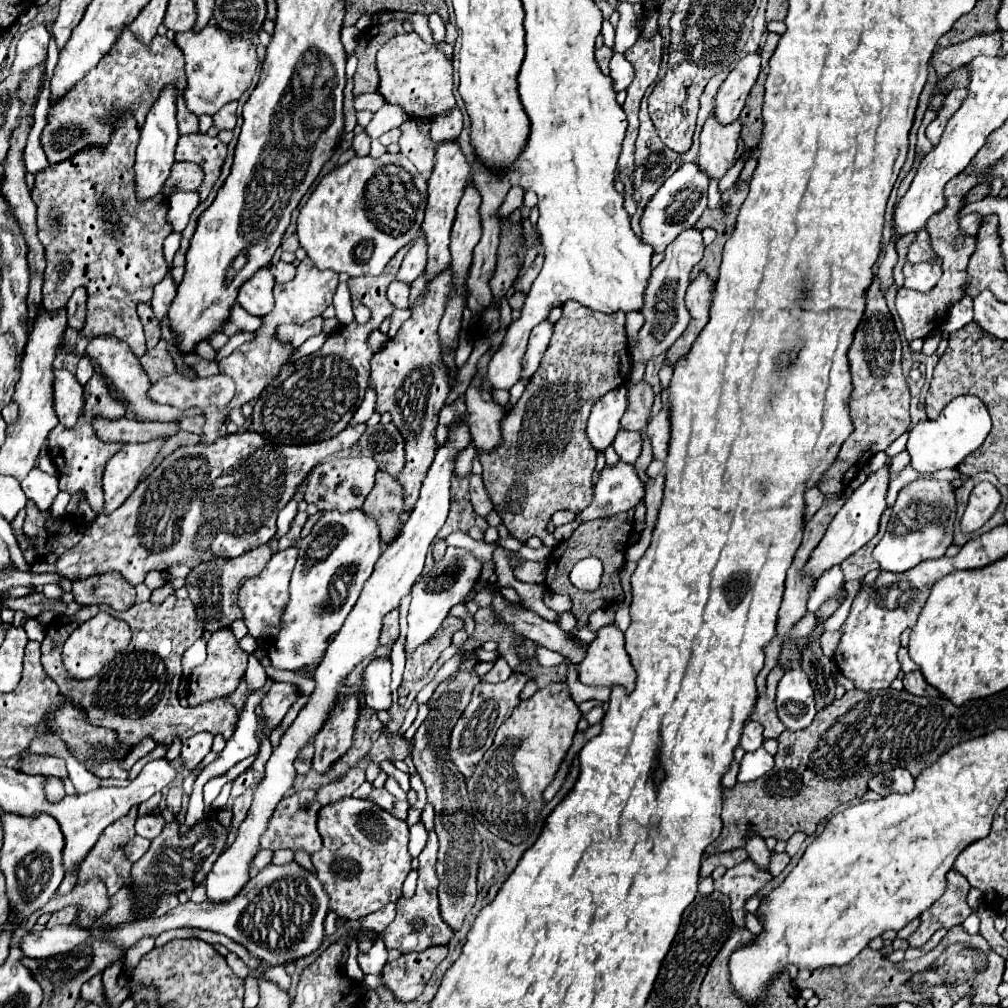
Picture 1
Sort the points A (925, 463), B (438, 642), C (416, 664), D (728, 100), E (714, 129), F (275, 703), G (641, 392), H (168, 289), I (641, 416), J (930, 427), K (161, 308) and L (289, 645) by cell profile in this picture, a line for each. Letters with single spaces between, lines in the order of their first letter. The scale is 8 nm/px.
A J
B C
D
E
F
G I
H K
L

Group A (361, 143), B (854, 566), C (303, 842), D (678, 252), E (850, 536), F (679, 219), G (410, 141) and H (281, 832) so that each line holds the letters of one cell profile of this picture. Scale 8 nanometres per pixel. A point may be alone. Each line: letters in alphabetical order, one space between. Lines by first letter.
A
B
C H
D
E
F
G

